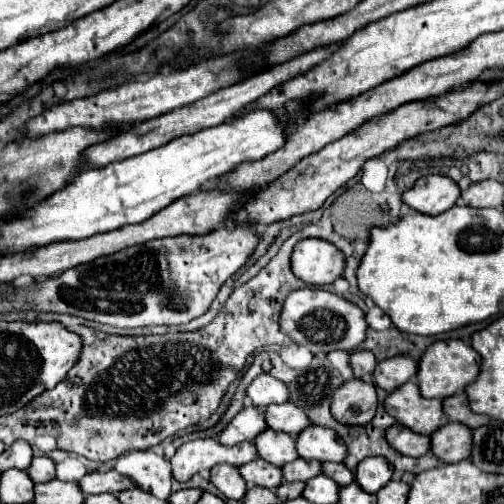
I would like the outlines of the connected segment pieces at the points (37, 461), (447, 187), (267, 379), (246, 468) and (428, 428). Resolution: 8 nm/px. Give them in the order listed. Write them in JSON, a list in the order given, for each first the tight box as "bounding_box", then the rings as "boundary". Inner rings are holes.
[{"bounding_box":[28,456,56,482],"boundary":[[[38,456],[32,460],[30,468],[28,468],[28,476],[32,478],[32,482],[48,482],[56,478],[56,470],[54,470],[54,460],[48,456]]]},{"bounding_box":[402,176,460,216],"boundary":[[[422,176],[416,180],[414,188],[406,190],[402,194],[402,202],[410,208],[414,208],[416,212],[422,212],[422,214],[428,214],[428,216],[436,216],[436,214],[442,214],[446,210],[450,210],[456,200],[460,198],[460,188],[454,180],[450,180],[448,176]]]},{"bounding_box":[246,374,288,408],"boundary":[[[260,374],[246,388],[246,396],[256,408],[266,408],[270,404],[286,402],[288,400],[288,388],[280,380],[272,378],[270,374]]]},{"bounding_box":[240,458,282,490],"boundary":[[[256,458],[254,462],[248,462],[240,468],[242,478],[246,480],[246,484],[250,486],[262,486],[268,490],[276,490],[276,486],[280,486],[282,482],[282,470],[268,464],[262,458]]]},{"bounding_box":[384,382,444,436],"boundary":[[[406,382],[390,392],[384,400],[384,410],[396,418],[398,424],[416,434],[430,436],[440,424],[444,424],[442,402],[422,398],[414,382]]]}]

